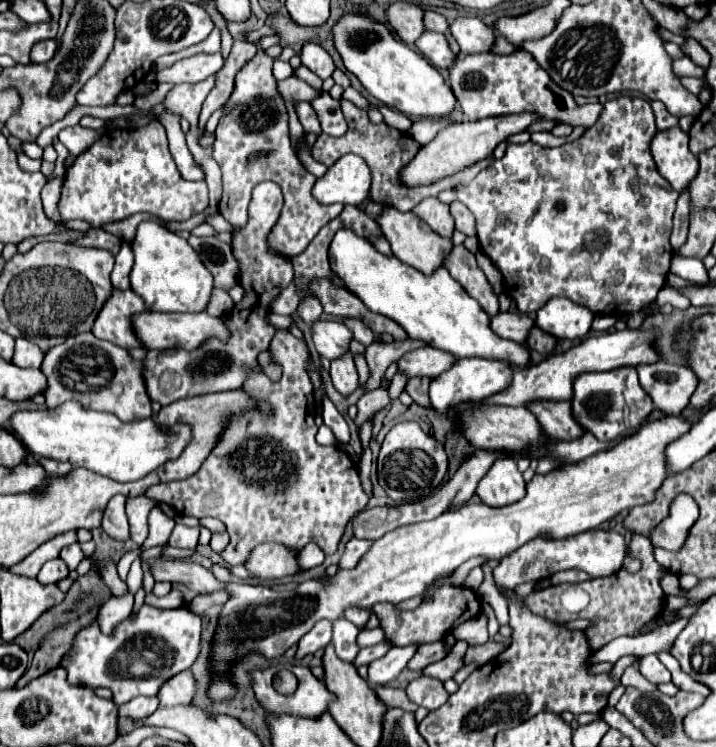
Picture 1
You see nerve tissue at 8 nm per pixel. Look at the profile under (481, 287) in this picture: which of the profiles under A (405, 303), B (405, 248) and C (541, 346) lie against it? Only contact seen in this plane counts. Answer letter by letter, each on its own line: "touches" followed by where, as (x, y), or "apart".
A: touches (466, 291)
B: touches (448, 255)
C: apart

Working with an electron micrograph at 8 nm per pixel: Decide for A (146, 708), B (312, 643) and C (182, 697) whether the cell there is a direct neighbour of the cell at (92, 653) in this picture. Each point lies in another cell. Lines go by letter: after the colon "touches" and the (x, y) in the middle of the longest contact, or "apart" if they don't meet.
A: touches (136, 697)
B: apart
C: touches (169, 678)

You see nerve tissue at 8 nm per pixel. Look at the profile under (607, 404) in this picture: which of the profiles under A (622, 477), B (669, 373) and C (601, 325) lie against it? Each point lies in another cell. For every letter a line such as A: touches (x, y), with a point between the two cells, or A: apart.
A: touches (634, 431)
B: touches (643, 388)
C: apart

